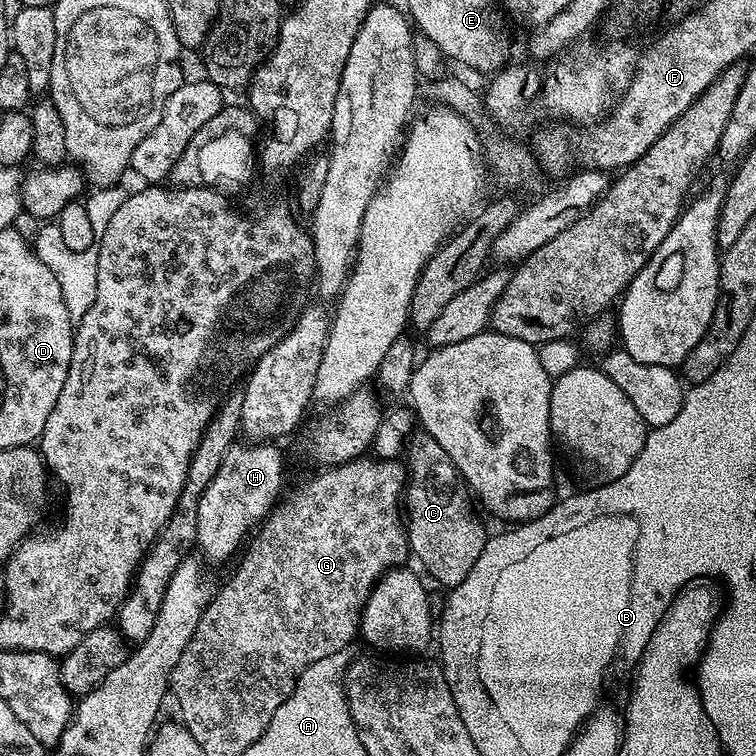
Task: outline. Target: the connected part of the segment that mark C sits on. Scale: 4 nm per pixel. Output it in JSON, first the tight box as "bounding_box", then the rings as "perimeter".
{"bounding_box":[402,431,484,587],"perimeter":[[[417,431],[406,445],[406,487],[402,512],[406,517],[409,553],[444,587],[459,586],[484,549],[484,524],[472,513],[473,497],[449,454],[430,433]]]}

